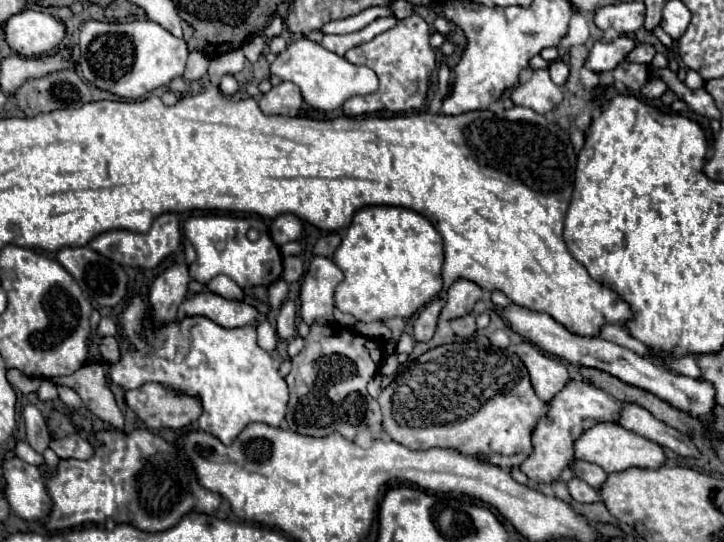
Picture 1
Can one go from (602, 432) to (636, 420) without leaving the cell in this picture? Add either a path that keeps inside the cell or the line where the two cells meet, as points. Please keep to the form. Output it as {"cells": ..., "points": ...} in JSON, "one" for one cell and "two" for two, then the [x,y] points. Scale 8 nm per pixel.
{"cells":"two","points":[[617,422],[621,427],[633,431],[637,435],[642,435],[645,439],[654,441],[664,448]]}

